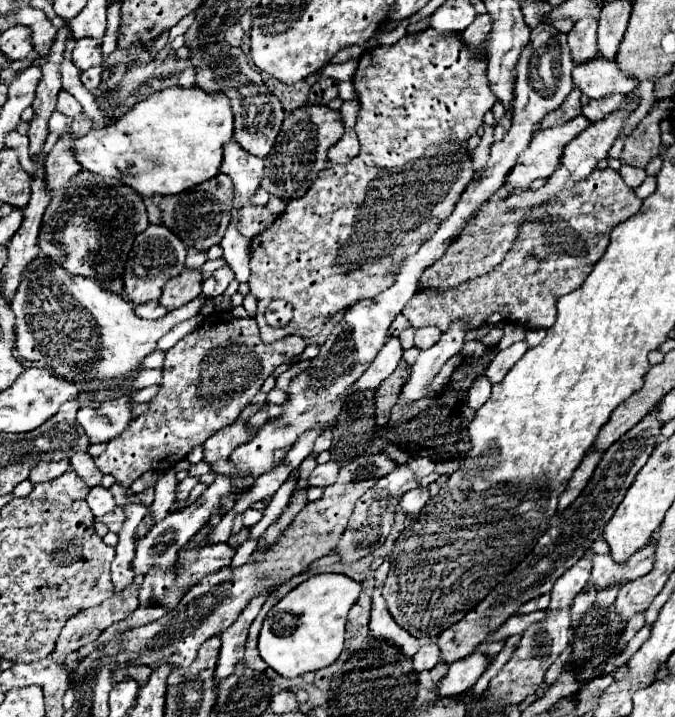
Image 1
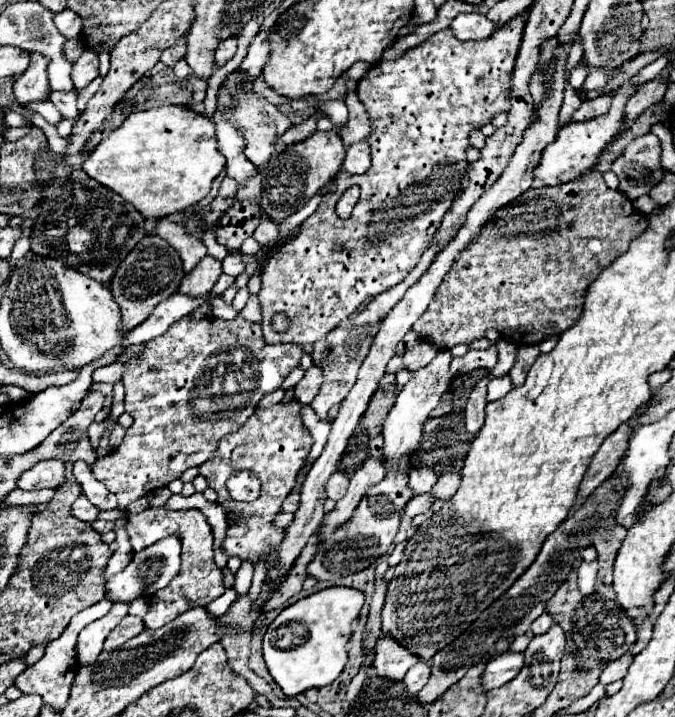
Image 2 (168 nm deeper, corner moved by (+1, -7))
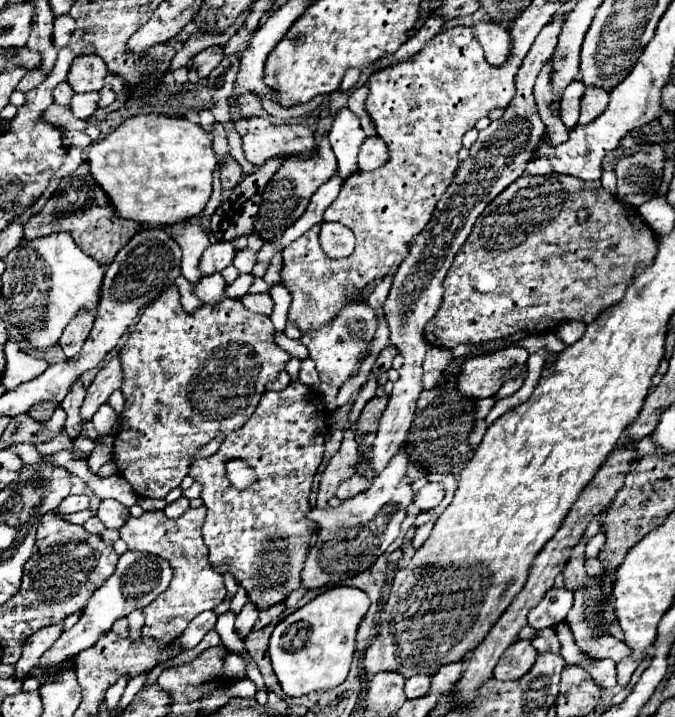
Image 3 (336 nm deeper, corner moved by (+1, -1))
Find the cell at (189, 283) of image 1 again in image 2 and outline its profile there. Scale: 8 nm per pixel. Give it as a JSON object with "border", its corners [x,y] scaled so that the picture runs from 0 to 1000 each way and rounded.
{"border":[[[304,357],[280,382],[274,382],[274,388],[265,399],[265,407],[280,410],[280,413],[304,410],[319,399],[319,393],[324,391],[327,382],[330,382],[327,365],[313,357]]]}

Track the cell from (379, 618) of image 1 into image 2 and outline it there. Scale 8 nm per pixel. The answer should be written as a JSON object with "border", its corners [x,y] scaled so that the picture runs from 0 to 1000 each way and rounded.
{"border":[[[561,890],[556,901],[556,921],[553,932],[559,934],[561,946],[579,948],[579,951],[594,951],[603,940],[603,934],[618,923],[621,918],[606,912],[597,901],[591,901],[585,893]]]}

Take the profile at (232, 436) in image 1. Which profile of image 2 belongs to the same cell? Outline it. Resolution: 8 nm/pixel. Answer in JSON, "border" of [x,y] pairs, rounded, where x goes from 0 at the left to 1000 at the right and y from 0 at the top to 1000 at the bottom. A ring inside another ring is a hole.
{"border":[[[437,555],[431,561],[416,561],[401,569],[381,569],[372,577],[372,586],[360,591],[360,597],[354,597],[342,608],[333,608],[324,616],[324,630],[319,630],[319,639],[295,653],[310,681],[316,681],[324,689],[321,700],[333,709],[336,720],[339,722],[351,720],[348,728],[342,725],[327,764],[333,767],[336,775],[351,775],[354,781],[369,781],[372,787],[396,781],[396,795],[407,789],[410,767],[422,750],[422,739],[404,734],[407,720],[416,714],[419,697],[437,681],[437,667],[443,656],[452,650],[464,622],[464,611],[446,586],[446,569],[449,563]],[[348,656],[372,656],[384,664],[387,669],[384,697],[375,700],[342,697],[333,672]]]}

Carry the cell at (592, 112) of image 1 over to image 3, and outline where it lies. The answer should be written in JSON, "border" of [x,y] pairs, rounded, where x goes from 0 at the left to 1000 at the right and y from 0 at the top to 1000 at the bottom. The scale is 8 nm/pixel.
{"border":[[[867,123],[867,131],[861,137],[861,162],[858,173],[873,173],[881,167],[902,145],[902,128],[893,123]]]}

